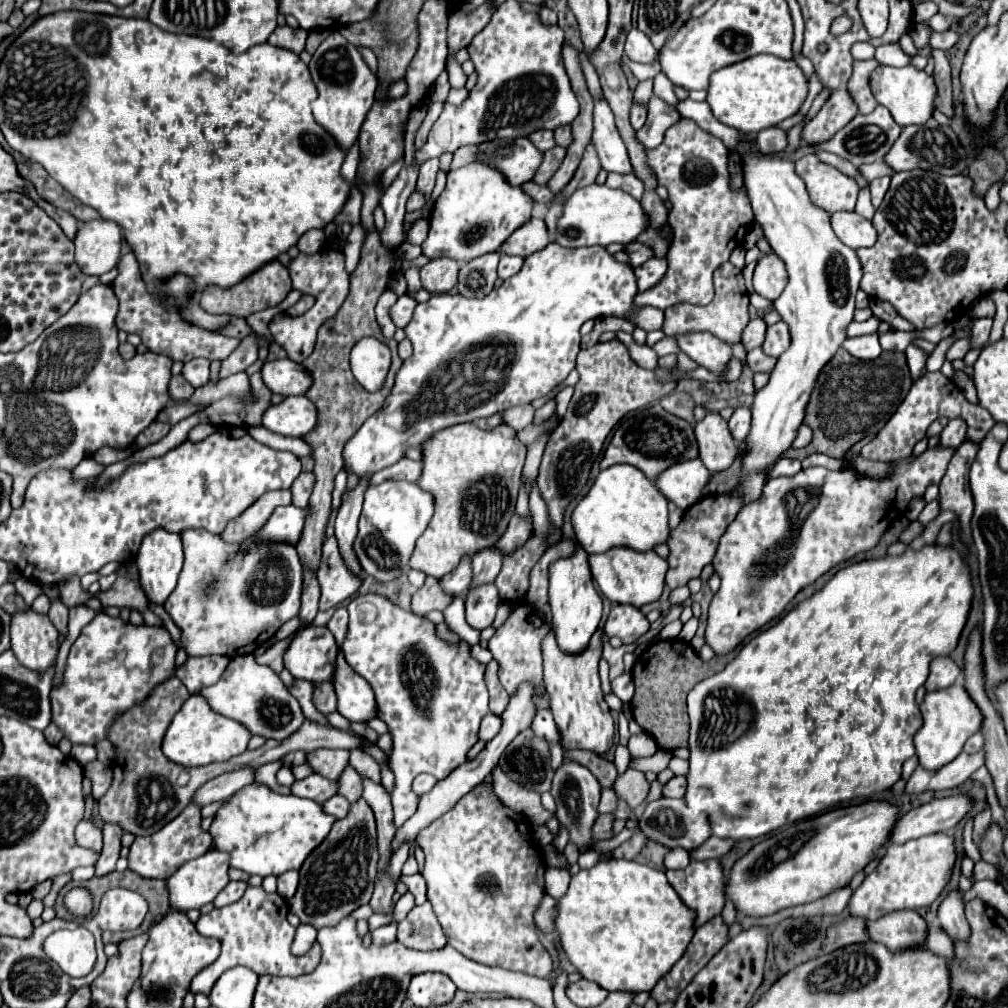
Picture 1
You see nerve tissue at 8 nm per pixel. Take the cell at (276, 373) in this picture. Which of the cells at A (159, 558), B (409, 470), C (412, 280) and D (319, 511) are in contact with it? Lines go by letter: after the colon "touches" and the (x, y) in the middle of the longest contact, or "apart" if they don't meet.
A: apart
B: apart
C: apart
D: touches (309, 375)

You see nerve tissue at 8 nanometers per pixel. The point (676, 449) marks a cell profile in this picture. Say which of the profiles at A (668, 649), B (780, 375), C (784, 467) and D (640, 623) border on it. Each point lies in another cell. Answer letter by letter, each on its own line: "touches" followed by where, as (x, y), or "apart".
A: apart
B: apart
C: apart
D: apart

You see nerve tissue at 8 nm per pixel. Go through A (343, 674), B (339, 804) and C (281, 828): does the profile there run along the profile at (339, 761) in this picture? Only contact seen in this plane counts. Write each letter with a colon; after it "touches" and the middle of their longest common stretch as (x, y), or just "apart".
A: apart
B: apart
C: apart

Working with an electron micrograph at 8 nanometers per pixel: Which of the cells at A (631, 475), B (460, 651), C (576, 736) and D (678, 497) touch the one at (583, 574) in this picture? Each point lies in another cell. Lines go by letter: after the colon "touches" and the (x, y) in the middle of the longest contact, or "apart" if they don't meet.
A: touches (584, 549)
B: apart
C: touches (567, 652)
D: apart

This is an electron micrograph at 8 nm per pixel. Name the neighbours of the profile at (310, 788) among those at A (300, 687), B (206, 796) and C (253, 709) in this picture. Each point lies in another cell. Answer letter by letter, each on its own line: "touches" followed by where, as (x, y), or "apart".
A: apart
B: apart
C: apart

